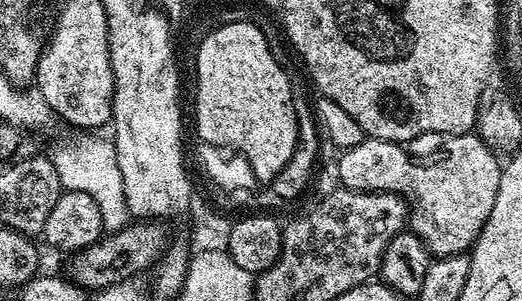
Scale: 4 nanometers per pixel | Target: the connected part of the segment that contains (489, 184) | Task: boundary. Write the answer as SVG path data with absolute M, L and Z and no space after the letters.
M465 132L463 136L446 136L443 141L442 152L436 153L431 160L413 160L413 158L402 149L405 147L403 147L401 143L393 140L371 140L369 138L362 140L360 146L352 146L351 148L345 149L345 151L339 155L342 157L338 160L338 176L342 179L339 180L341 187L351 188L357 192L395 192L397 196L403 197L408 205L409 229L424 242L426 248L431 252L431 255L436 258L440 256L455 256L456 253L469 251L473 247L486 224L488 214L492 214L492 206L496 206L496 190L500 190L500 174L503 169L500 160L498 164L497 158L494 157L497 156L495 149L482 141L482 137L474 132Z

